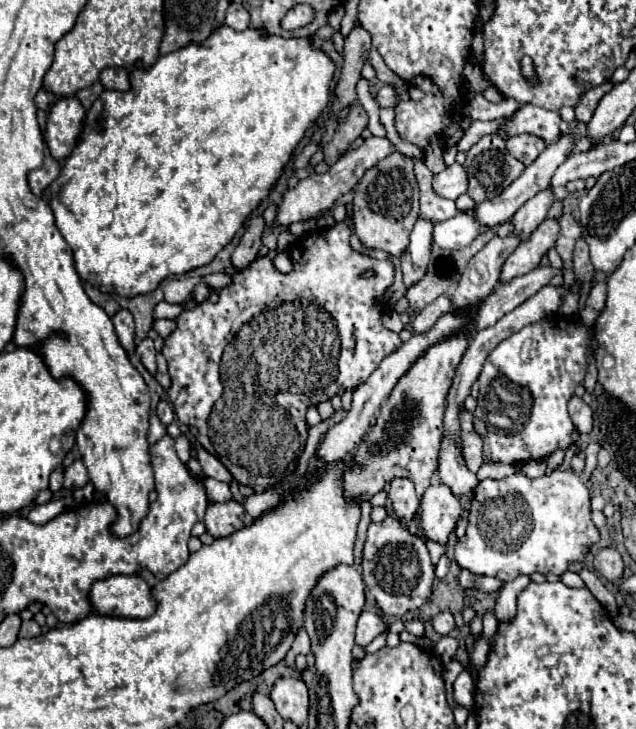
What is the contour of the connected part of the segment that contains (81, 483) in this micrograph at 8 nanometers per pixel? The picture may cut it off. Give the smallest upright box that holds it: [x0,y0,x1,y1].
[63,461,89,489]

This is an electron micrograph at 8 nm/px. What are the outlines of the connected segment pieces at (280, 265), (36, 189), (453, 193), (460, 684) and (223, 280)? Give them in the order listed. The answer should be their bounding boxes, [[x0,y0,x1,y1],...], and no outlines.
[[273,251,293,273],[29,153,61,195],[433,163,467,199],[455,669,475,711],[201,273,231,289]]

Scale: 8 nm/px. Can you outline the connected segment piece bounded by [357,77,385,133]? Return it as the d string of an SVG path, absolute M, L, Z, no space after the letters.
M361 77L357 83L357 103L365 109L365 113L369 117L371 133L385 133L383 125L379 123L379 105L377 105L375 97L369 93L369 81L365 77Z

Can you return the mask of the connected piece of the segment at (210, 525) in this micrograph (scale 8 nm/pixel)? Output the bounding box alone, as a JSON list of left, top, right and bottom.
[205,501,253,539]

